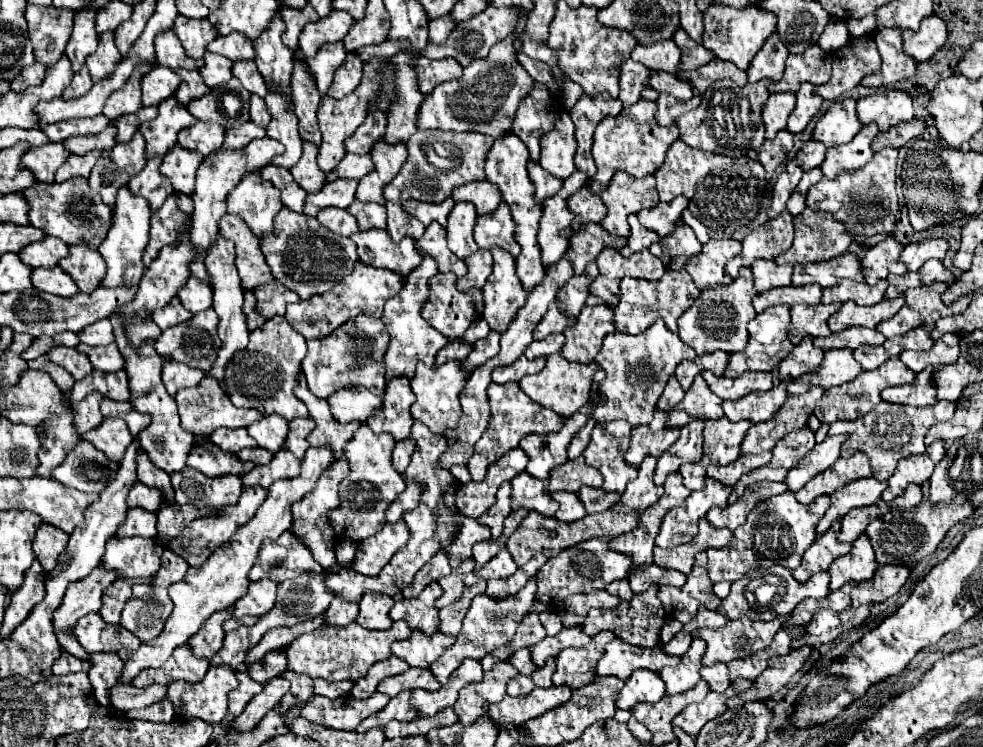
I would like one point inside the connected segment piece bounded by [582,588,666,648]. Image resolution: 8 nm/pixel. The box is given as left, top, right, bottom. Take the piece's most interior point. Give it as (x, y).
(638, 622)

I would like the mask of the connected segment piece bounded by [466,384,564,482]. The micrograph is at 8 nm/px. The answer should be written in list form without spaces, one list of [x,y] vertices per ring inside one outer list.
[[[492,384],[490,386],[490,408],[492,408],[490,424],[488,424],[486,432],[482,434],[482,438],[476,442],[474,454],[468,460],[468,464],[466,464],[474,482],[482,482],[484,476],[486,476],[486,468],[492,462],[496,462],[498,458],[502,458],[508,450],[516,448],[518,442],[524,436],[528,436],[528,434],[560,432],[560,428],[564,426],[564,420],[560,416],[554,416],[554,412],[550,412],[548,408],[542,408],[540,404],[530,400],[518,388],[518,384]]]

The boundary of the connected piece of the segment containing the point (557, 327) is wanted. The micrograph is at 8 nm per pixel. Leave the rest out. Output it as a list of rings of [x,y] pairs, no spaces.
[[[554,300],[554,302],[550,304],[548,312],[544,314],[544,318],[540,320],[540,324],[536,326],[536,330],[534,330],[534,340],[544,340],[544,338],[550,336],[550,334],[564,332],[570,322],[572,322],[572,320],[566,318],[566,316],[560,312],[558,300]]]

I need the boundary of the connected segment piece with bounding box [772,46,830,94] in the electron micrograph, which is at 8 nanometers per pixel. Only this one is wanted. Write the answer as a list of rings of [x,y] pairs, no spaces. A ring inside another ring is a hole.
[[[812,46],[804,54],[788,56],[786,72],[780,82],[772,84],[772,92],[792,92],[796,94],[802,82],[810,84],[826,84],[830,80],[830,56]]]

